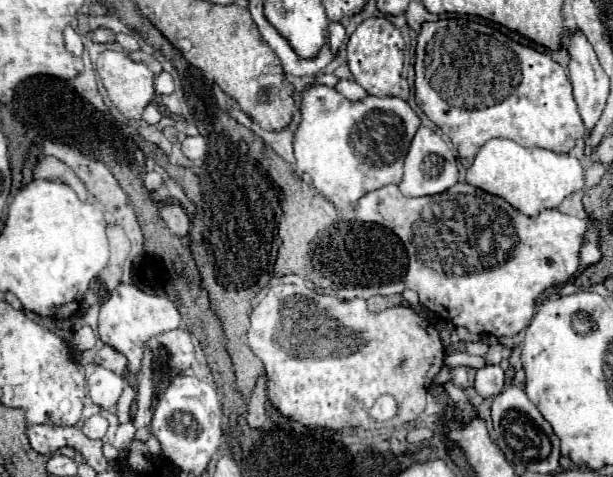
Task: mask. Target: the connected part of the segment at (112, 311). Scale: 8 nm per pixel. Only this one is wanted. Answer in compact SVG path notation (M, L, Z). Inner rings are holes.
M118 284L116 290L108 296L106 302L100 306L100 318L98 318L98 332L104 344L112 346L120 354L128 358L128 372L136 374L140 370L140 358L146 342L162 332L174 330L182 324L182 316L176 310L174 302L166 296L154 296L144 294L134 284Z

